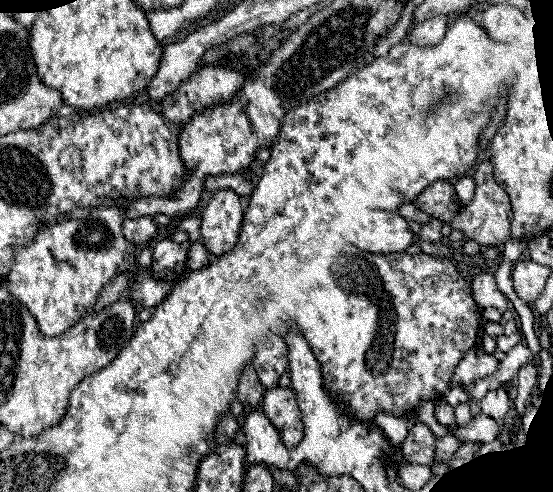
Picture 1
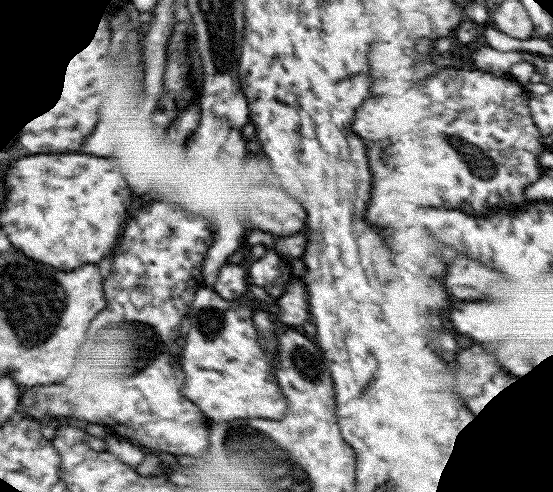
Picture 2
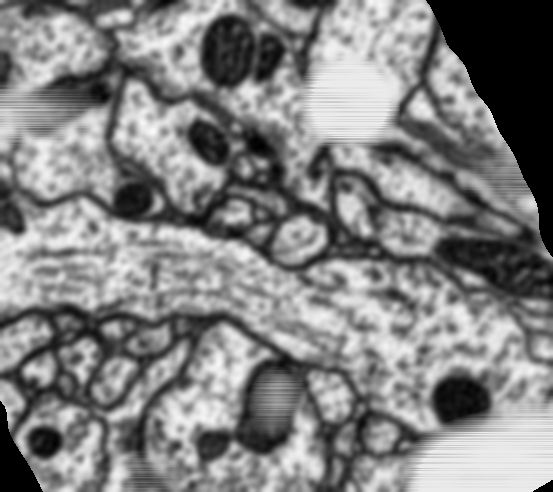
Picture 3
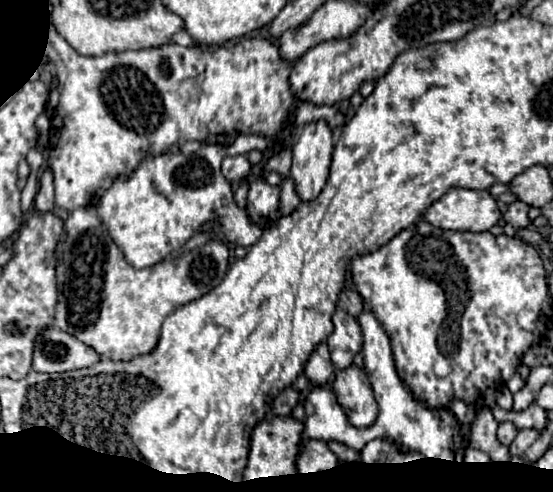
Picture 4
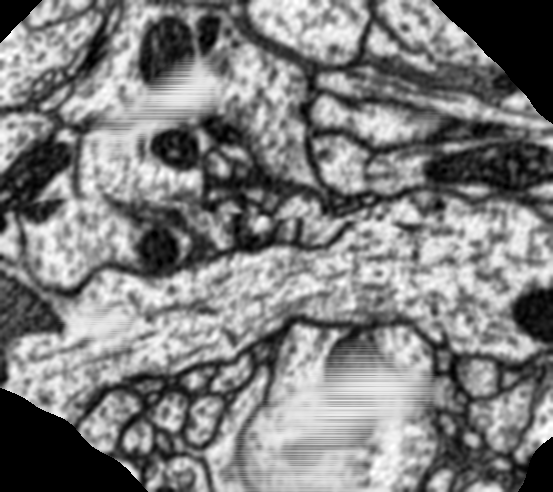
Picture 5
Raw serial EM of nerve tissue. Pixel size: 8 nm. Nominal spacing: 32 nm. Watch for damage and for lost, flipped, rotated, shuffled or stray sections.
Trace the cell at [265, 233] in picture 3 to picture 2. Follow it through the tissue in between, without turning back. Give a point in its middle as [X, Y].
[291, 247]

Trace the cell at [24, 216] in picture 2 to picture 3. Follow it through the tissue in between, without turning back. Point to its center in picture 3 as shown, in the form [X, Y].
[367, 52]

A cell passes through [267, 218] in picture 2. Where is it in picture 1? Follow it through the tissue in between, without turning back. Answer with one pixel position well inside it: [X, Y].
[222, 217]

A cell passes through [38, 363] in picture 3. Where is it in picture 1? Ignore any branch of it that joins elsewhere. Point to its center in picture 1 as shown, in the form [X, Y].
[259, 484]

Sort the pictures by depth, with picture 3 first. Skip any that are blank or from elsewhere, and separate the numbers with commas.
3, 5, 4, 1, 2

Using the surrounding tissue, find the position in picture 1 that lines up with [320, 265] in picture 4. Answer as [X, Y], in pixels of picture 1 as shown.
[230, 309]

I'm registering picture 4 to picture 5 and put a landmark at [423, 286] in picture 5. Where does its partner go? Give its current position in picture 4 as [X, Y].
[443, 151]

